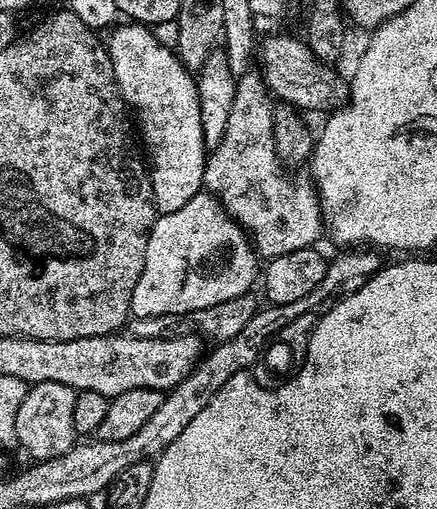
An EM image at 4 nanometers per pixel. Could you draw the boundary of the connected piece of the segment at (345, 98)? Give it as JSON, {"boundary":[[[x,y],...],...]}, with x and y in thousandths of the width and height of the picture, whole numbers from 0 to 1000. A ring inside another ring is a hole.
{"boundary":[[[622,69],[604,86],[600,83],[593,86],[590,120],[593,112],[590,138],[604,149],[604,163],[613,171],[616,181],[638,200],[661,202],[666,210],[680,212],[696,222],[707,222],[705,218],[757,222],[799,200],[799,157],[789,151],[785,155],[767,139],[771,136],[767,130],[735,124],[693,75],[675,77],[668,69]]]}

